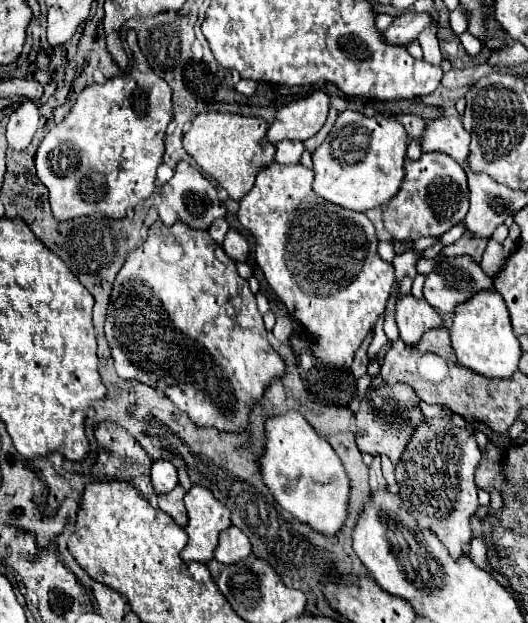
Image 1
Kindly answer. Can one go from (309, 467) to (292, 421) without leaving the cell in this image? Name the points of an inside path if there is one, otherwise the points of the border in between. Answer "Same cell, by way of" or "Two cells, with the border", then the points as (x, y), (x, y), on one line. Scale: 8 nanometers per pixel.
Same cell, by way of (299, 445)

